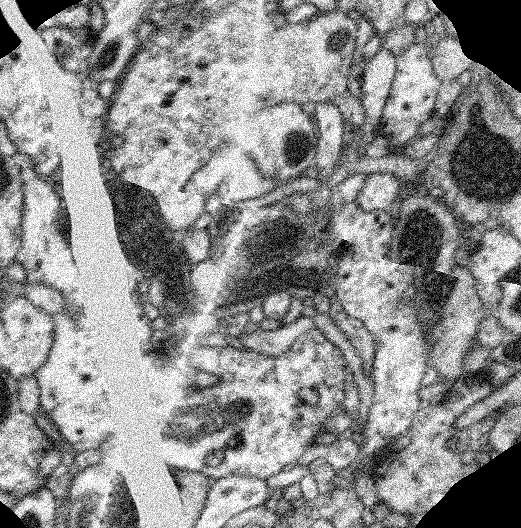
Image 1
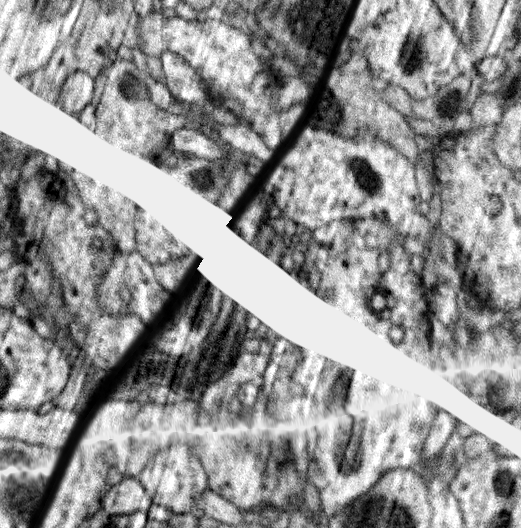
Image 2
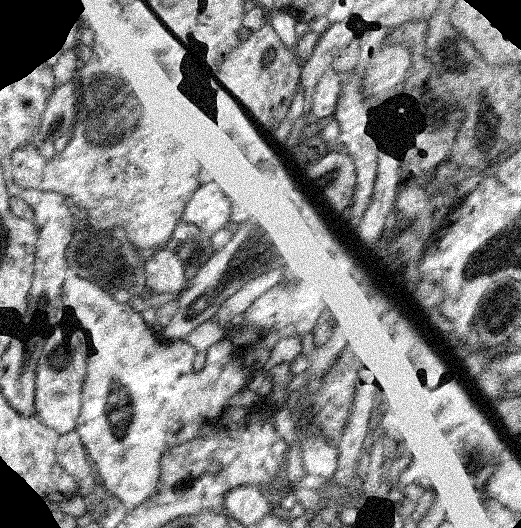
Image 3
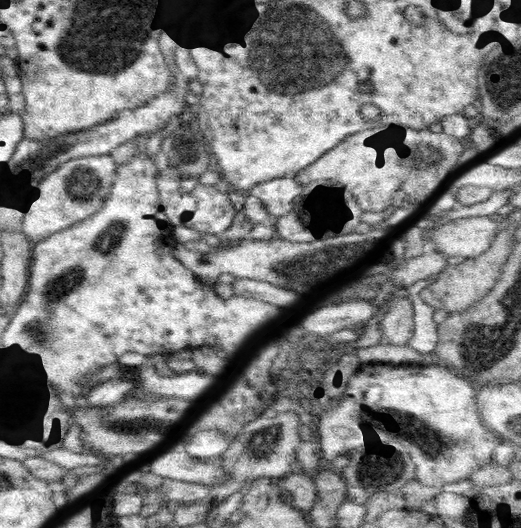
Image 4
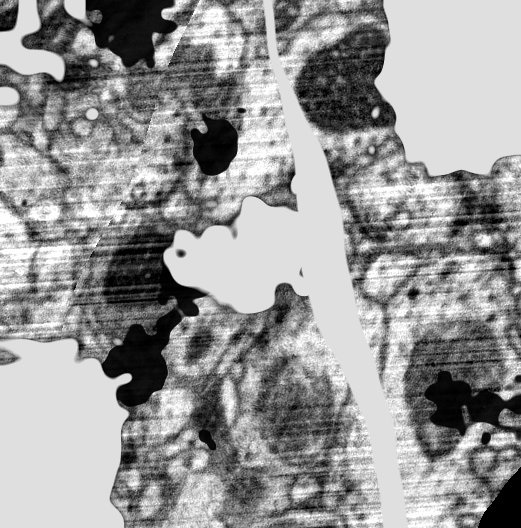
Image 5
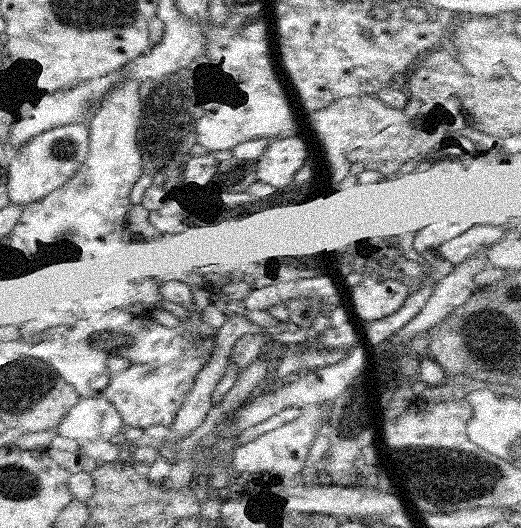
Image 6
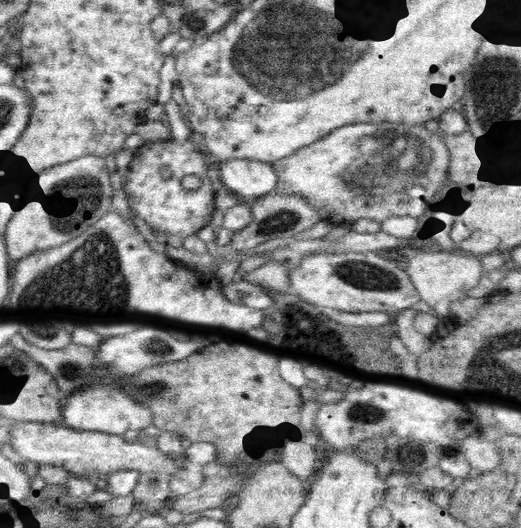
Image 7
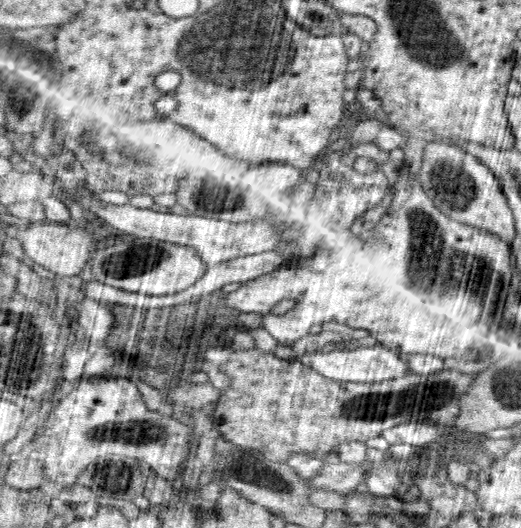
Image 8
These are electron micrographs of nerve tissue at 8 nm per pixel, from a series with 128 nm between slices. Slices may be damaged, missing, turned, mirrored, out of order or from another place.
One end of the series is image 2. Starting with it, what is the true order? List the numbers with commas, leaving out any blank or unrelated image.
2, 1, 6, 3, 4, 8, 7, 5

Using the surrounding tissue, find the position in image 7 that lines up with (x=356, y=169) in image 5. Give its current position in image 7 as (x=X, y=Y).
(x=160, y=247)

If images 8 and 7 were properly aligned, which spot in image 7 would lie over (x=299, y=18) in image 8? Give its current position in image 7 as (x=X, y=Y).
(x=227, y=21)

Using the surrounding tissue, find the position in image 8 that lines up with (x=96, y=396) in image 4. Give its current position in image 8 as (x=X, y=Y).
(x=432, y=373)

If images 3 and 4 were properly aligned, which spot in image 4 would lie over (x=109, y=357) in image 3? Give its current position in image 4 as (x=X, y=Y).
(x=114, y=220)

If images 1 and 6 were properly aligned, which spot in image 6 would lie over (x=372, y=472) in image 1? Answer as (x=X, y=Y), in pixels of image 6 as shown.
(x=228, y=488)

